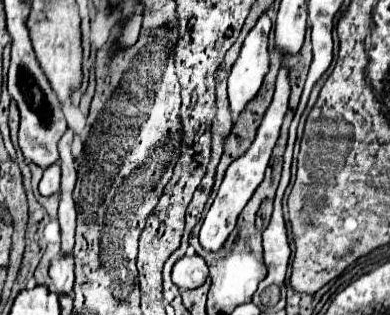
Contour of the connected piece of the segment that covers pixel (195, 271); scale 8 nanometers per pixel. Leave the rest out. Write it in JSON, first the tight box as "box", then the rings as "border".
{"box":[173,255,207,289],"border":[[[185,255],[173,265],[173,283],[179,289],[195,289],[207,281],[207,263],[199,255]]]}

